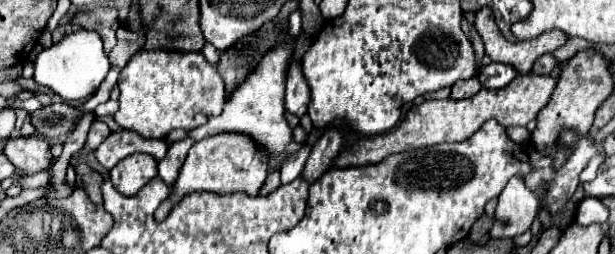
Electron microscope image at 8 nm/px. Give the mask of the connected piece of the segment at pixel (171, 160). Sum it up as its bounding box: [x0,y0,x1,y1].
[158,138,194,184]

